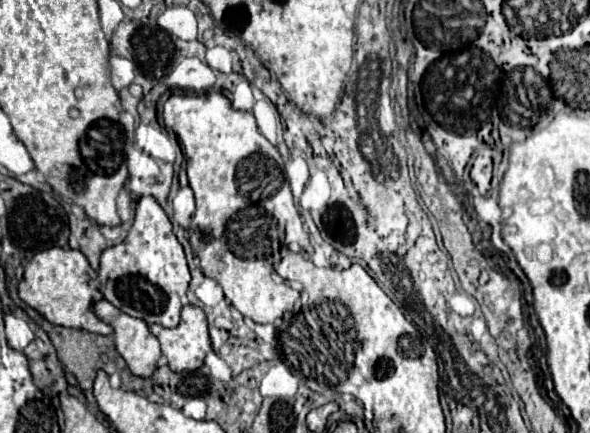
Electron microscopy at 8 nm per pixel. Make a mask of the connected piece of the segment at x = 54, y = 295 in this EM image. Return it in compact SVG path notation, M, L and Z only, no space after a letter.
M50 247L36 253L28 261L22 281L18 285L18 295L26 305L36 309L40 315L44 315L52 325L84 329L98 335L112 335L112 327L100 321L92 311L94 291L90 287L92 279L90 271L92 271L90 263L80 251Z

